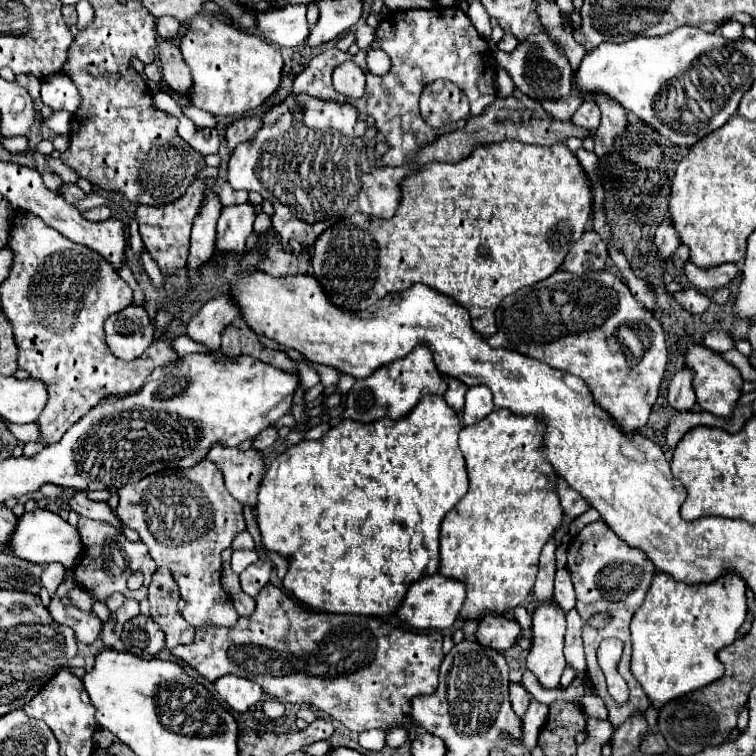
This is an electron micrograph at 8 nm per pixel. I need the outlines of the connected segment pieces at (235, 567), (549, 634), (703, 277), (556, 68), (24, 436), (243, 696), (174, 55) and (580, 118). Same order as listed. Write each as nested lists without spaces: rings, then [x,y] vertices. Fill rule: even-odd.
[[[237,550],[237,552],[233,552],[233,558],[231,558],[231,570],[235,574],[241,574],[255,560],[259,560],[257,550]]]
[[[551,602],[541,604],[533,614],[533,646],[525,658],[527,668],[537,676],[543,688],[559,688],[565,670],[563,636],[565,614]]]
[[[691,260],[685,262],[683,272],[685,272],[687,280],[699,290],[723,288],[729,280],[733,280],[739,274],[735,264],[719,264],[719,266],[709,266],[709,268],[697,268],[695,264],[691,264]]]
[[[535,34],[535,36],[529,36],[529,40],[521,42],[511,54],[505,54],[505,52],[497,52],[495,54],[495,60],[501,68],[505,68],[515,86],[523,92],[523,94],[529,94],[531,98],[545,98],[545,100],[553,100],[553,94],[569,94],[571,92],[571,64],[567,60],[567,56],[559,54],[549,36],[547,34]]]
[[[9,424],[9,432],[23,444],[39,440],[37,424]]]
[[[225,674],[223,678],[219,678],[215,682],[215,688],[219,696],[237,712],[247,712],[263,698],[263,690],[257,682],[235,674]]]
[[[169,40],[159,42],[159,64],[163,70],[165,82],[175,92],[185,96],[187,88],[191,86],[191,74],[189,74],[189,68],[187,68],[179,48],[173,42],[169,42]]]
[[[583,102],[579,106],[579,110],[573,114],[571,122],[575,126],[581,126],[581,128],[587,128],[587,130],[597,130],[599,124],[601,124],[601,112],[599,112],[599,106],[595,102]]]

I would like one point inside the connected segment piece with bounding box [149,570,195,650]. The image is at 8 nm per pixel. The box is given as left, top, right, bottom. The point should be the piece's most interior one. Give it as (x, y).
(163, 594)

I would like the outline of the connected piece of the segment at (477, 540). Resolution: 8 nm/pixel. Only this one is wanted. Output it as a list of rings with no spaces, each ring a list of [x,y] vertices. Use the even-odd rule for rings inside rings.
[[[493,410],[485,420],[467,426],[459,434],[459,446],[467,462],[469,492],[445,516],[441,524],[441,574],[463,580],[467,584],[467,600],[461,616],[471,620],[481,612],[511,612],[525,602],[537,578],[539,554],[549,538],[563,524],[565,512],[557,494],[557,472],[543,456],[543,420],[535,416],[519,416],[511,410]]]

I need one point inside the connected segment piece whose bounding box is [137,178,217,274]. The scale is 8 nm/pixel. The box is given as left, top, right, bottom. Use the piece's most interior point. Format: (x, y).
(164, 230)

